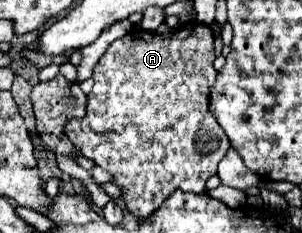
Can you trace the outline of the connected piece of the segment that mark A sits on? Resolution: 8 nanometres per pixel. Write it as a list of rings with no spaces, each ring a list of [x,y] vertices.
[[[188,23],[170,39],[132,29],[122,39],[116,39],[96,63],[86,115],[82,119],[70,119],[64,125],[64,133],[72,141],[76,153],[92,159],[114,177],[114,183],[122,189],[124,205],[132,215],[148,217],[174,189],[204,193],[204,183],[216,175],[218,163],[230,149],[228,137],[208,111],[210,87],[218,75],[214,59],[212,29],[200,23]]]

